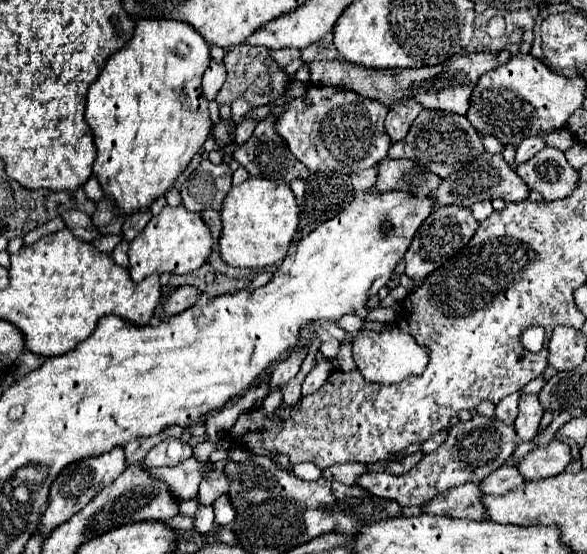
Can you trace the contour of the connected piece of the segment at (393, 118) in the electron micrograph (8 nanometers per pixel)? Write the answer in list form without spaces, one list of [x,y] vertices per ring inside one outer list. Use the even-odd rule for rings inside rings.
[[[412,97],[402,99],[390,107],[388,117],[386,117],[386,133],[392,143],[402,141],[406,137],[412,121],[418,117],[420,111],[422,111],[422,105]]]

